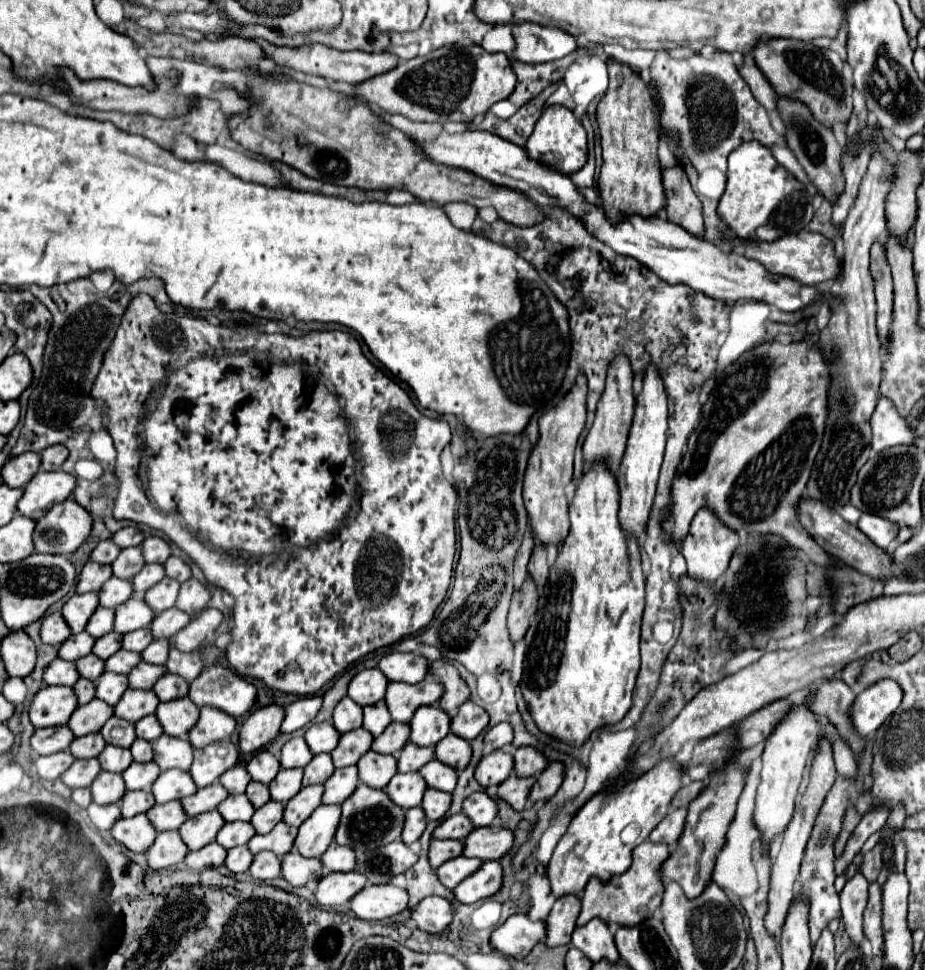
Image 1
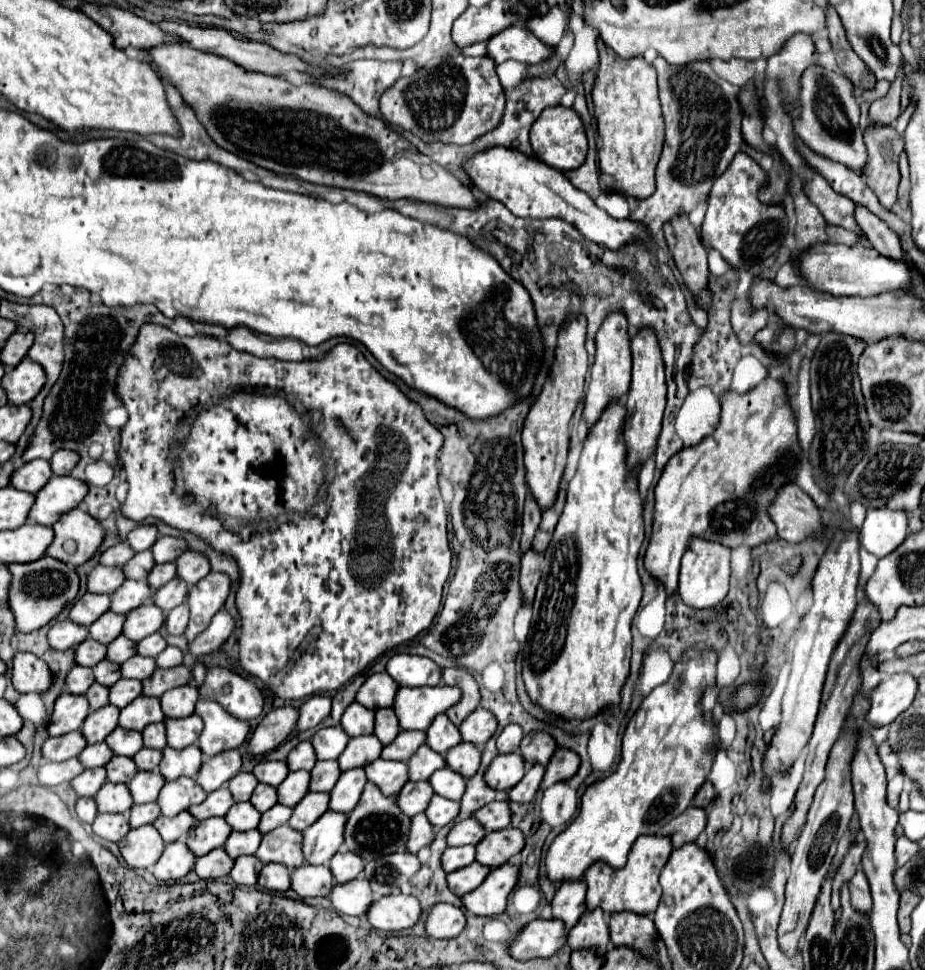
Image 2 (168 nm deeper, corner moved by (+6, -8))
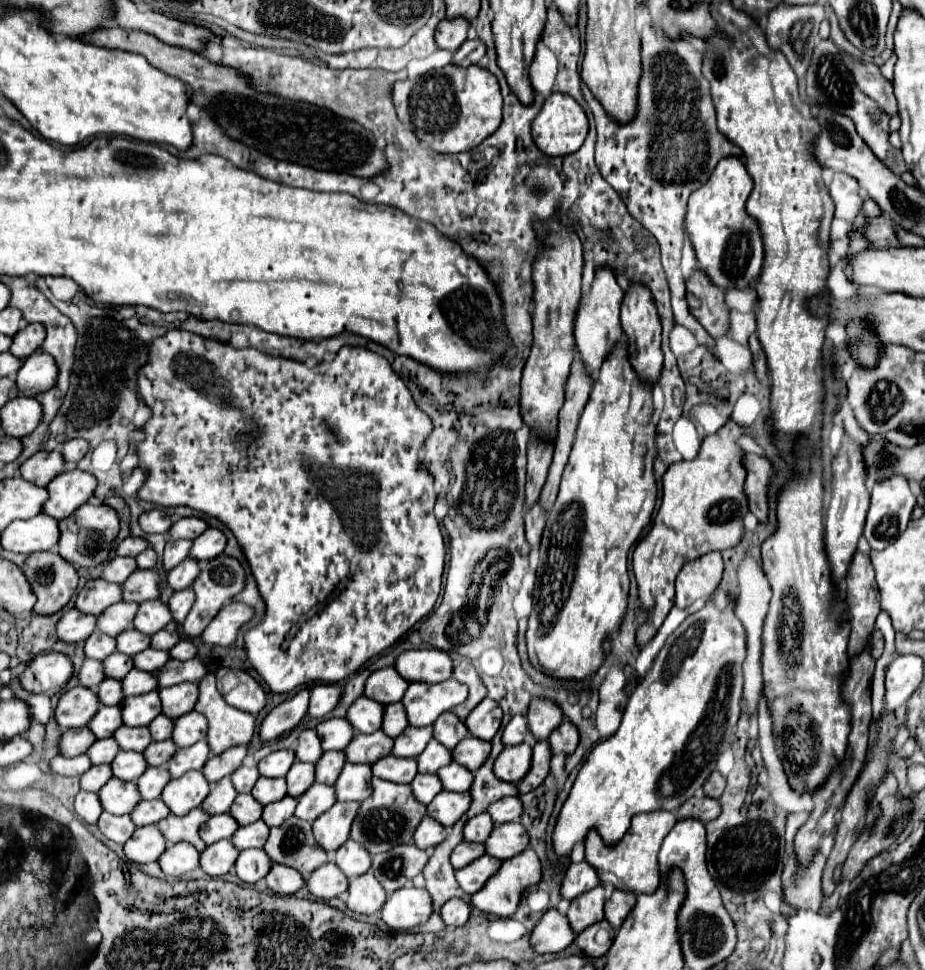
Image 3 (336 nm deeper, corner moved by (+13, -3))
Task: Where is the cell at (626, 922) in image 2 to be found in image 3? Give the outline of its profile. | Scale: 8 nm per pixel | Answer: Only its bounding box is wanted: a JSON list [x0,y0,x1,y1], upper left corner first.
[604,890,636,930]

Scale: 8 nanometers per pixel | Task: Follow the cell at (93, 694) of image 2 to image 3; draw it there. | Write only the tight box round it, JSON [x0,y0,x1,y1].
[98,678,122,706]

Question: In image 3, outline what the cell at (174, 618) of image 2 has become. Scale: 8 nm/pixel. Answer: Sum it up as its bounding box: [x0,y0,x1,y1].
[168,590,194,626]

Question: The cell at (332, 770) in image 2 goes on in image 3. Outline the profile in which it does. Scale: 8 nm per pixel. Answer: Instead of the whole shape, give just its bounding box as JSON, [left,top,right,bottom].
[314,752,346,786]

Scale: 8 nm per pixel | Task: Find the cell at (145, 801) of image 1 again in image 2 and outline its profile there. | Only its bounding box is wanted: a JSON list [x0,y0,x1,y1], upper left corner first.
[129,803,161,827]

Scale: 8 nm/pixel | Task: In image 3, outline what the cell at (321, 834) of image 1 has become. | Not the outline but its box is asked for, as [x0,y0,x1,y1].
[312,802,360,852]

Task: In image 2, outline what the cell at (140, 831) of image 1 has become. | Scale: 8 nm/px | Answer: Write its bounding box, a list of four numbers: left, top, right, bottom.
[119,825,165,869]

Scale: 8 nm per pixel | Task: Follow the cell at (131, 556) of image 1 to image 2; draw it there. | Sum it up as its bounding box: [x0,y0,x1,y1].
[123,551,155,581]

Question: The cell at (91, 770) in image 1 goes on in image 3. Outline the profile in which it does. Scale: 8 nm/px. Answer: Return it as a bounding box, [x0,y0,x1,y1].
[80,764,112,792]

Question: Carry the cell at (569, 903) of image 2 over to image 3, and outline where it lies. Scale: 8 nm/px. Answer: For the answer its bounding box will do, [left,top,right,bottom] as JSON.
[560,862,598,900]

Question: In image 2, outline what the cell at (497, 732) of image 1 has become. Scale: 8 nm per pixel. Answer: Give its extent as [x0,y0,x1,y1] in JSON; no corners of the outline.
[497,725,523,753]

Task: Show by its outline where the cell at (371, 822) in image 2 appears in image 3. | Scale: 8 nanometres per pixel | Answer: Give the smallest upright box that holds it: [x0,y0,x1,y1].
[350,778,426,856]

